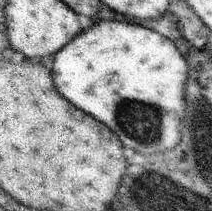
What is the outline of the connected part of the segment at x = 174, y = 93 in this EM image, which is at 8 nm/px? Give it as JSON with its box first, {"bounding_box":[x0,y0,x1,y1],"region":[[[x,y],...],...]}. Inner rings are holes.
{"bounding_box":[51,20,190,160],"region":[[[102,20],[83,31],[54,54],[51,70],[58,93],[108,125],[124,143],[127,160],[136,151],[161,155],[174,149],[186,113],[184,93],[190,71],[176,44],[157,31],[118,20]]]}

